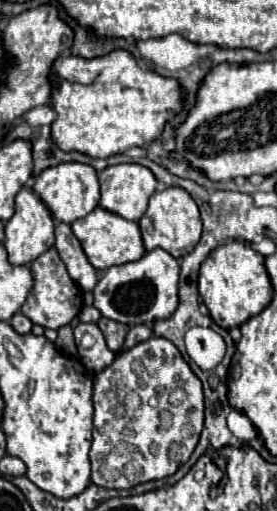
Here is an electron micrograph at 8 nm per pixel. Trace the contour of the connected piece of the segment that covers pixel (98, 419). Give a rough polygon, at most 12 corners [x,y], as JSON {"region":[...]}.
{"region":[[137,343],[95,375],[91,481],[173,475],[203,387],[179,349]]}

